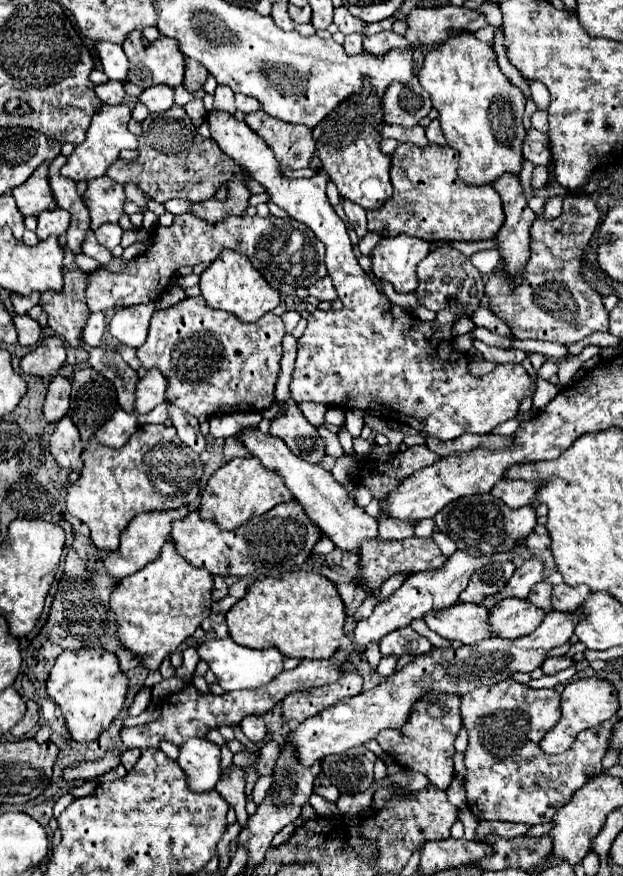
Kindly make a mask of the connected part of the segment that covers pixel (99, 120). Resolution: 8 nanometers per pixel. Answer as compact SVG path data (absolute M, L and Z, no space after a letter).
M100 104L100 108L96 110L96 114L92 116L92 122L90 122L90 128L86 130L86 140L82 144L78 144L74 148L74 152L70 154L66 166L60 170L62 176L74 180L74 182L80 182L80 180L92 180L92 178L98 178L98 176L104 176L106 168L118 160L118 154L124 150L124 148L136 148L138 146L138 138L132 136L126 128L128 120L132 118L132 110L128 104L116 104L116 106L110 106L110 104Z

